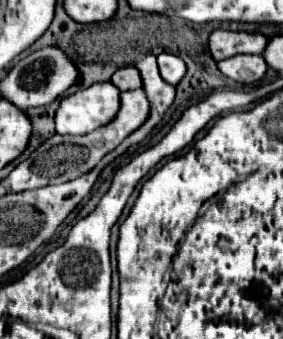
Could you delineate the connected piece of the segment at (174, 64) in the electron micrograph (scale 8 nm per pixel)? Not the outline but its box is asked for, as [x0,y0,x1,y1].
[157,53,187,85]

